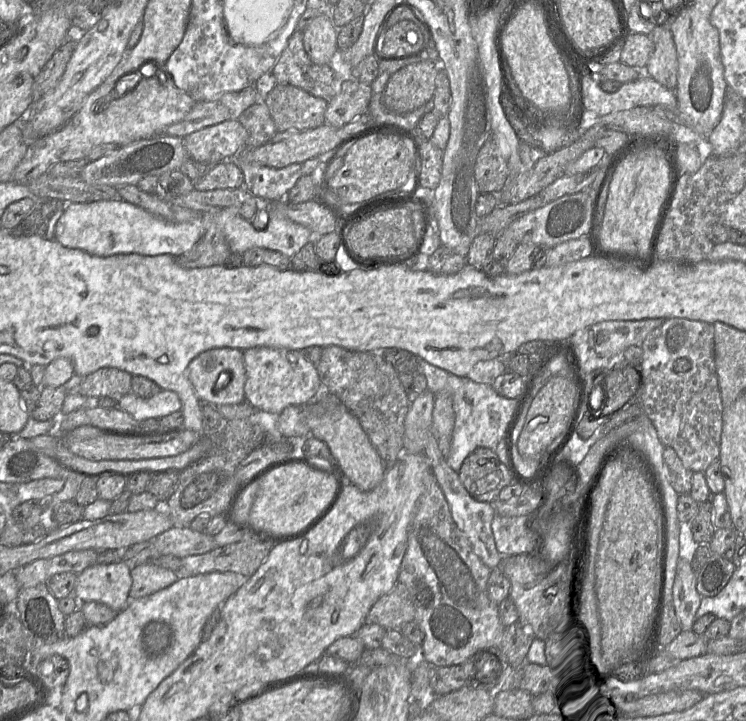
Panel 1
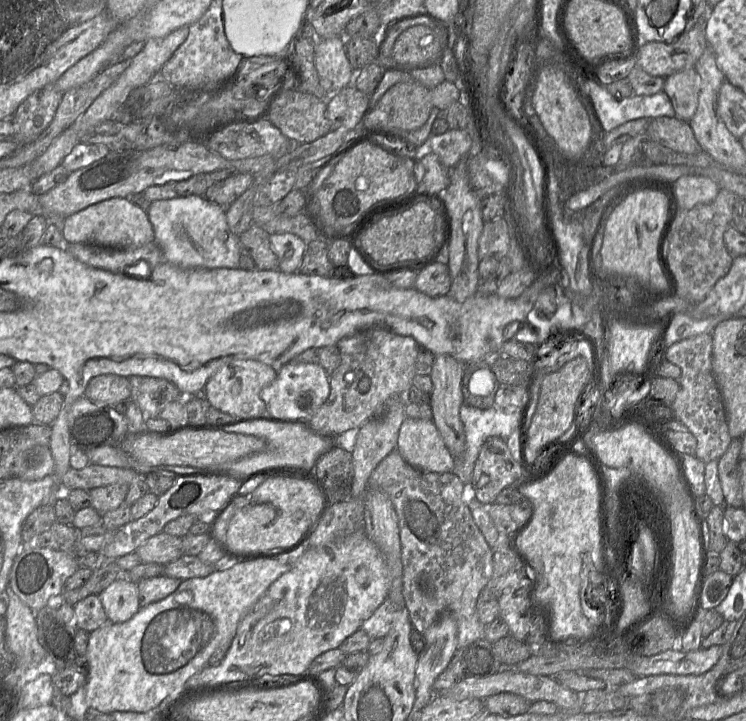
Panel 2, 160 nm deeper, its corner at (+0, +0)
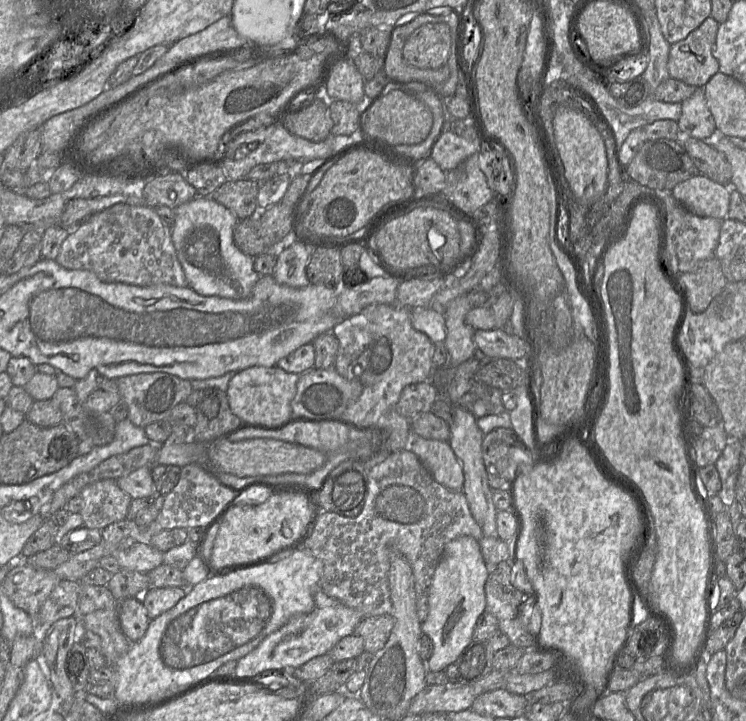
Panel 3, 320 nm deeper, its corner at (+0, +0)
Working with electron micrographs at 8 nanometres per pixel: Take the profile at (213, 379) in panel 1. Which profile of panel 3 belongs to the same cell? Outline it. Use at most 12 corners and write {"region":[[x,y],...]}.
{"region":[[278,366],[237,372],[226,394],[243,422],[267,426],[298,417],[300,374]]}

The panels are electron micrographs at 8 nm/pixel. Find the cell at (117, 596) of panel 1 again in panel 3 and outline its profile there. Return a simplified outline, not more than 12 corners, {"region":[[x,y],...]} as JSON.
{"region":[[141,597],[118,601],[121,629],[131,642],[146,633],[150,618]]}

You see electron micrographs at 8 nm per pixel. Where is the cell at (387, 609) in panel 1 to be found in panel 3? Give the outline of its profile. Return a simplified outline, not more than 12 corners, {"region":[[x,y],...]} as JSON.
{"region":[[390,614],[364,617],[353,634],[364,651],[385,646],[394,624]]}

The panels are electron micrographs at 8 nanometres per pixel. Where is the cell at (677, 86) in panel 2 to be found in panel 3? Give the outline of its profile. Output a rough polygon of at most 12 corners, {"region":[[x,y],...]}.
{"region":[[704,87],[681,105],[682,134],[700,140],[715,132]]}

